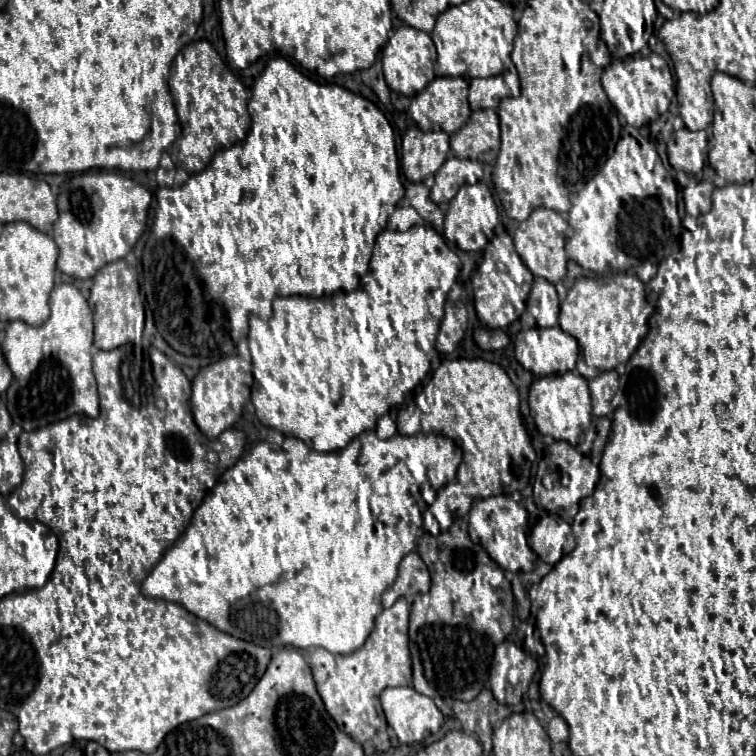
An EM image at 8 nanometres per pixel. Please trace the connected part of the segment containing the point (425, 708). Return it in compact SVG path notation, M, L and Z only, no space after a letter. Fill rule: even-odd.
M410 686L386 688L380 694L380 702L390 728L404 744L422 742L428 734L436 734L444 724L444 716L432 698Z

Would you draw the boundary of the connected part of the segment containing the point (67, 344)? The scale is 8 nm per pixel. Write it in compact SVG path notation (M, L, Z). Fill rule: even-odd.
M56 258L56 272L54 272L54 286L50 292L50 318L42 326L28 326L24 322L10 322L6 328L6 336L2 342L4 358L14 374L14 382L6 392L6 406L12 416L12 422L18 424L22 430L32 432L44 428L52 422L66 420L74 414L86 414L96 418L100 414L100 386L94 376L94 354L100 352L94 346L94 311L88 303L94 276L88 280L72 278L58 270Z

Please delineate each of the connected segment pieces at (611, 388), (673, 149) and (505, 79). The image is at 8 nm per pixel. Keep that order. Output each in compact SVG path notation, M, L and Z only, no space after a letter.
M614 370L602 372L600 376L588 382L590 396L592 396L593 416L607 416L610 412L610 400L618 390L618 374Z
M676 130L668 140L668 160L672 168L686 174L698 174L704 167L707 145L708 135L705 130Z
M507 71L490 78L470 80L468 102L472 111L480 108L498 108L500 100L521 94L517 73Z

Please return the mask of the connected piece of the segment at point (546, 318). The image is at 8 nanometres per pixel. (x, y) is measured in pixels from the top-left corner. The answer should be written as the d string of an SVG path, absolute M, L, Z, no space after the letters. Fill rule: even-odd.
M534 278L532 292L528 296L526 308L536 318L536 324L540 328L556 326L558 324L558 294L554 284L550 284L544 278Z

